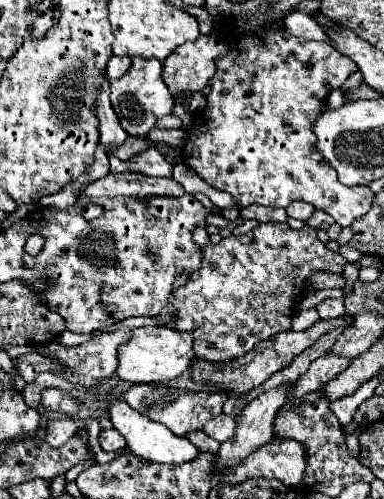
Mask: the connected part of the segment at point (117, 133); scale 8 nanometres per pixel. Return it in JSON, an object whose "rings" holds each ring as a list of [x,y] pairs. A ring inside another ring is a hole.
{"rings":[[[106,80],[101,85],[101,92],[97,96],[97,116],[99,116],[99,132],[101,132],[101,144],[105,148],[115,146],[119,148],[129,134],[125,134],[125,130],[119,124],[119,118],[115,116],[113,108],[111,108],[109,81]]]}

